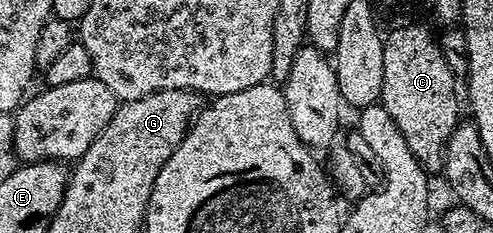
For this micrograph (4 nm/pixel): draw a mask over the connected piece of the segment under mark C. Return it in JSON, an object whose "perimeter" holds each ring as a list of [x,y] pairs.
{"perimeter":[[[405,25],[402,29],[393,29],[384,34],[383,47],[383,91],[380,105],[395,119],[401,134],[407,139],[411,153],[419,159],[426,171],[440,170],[445,164],[445,148],[451,135],[457,130],[461,105],[457,102],[459,79],[447,67],[447,59],[441,50],[440,40],[425,25]]]}

